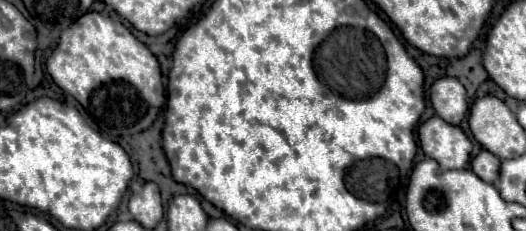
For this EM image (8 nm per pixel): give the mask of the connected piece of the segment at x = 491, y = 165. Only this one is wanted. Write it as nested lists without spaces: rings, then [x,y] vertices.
[[[482,149],[482,151],[472,159],[472,171],[474,171],[480,179],[484,179],[486,183],[496,183],[498,177],[500,177],[500,159],[498,159],[494,153]]]

